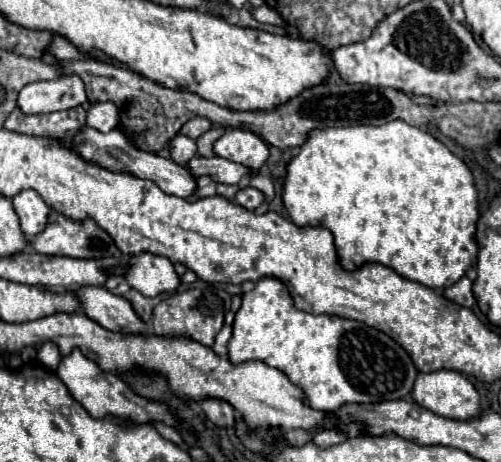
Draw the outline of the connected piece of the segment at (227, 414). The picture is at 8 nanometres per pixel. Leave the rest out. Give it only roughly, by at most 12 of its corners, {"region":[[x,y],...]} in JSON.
{"region":[[218,399],[200,401],[208,421],[216,427],[234,427],[234,407]]}

